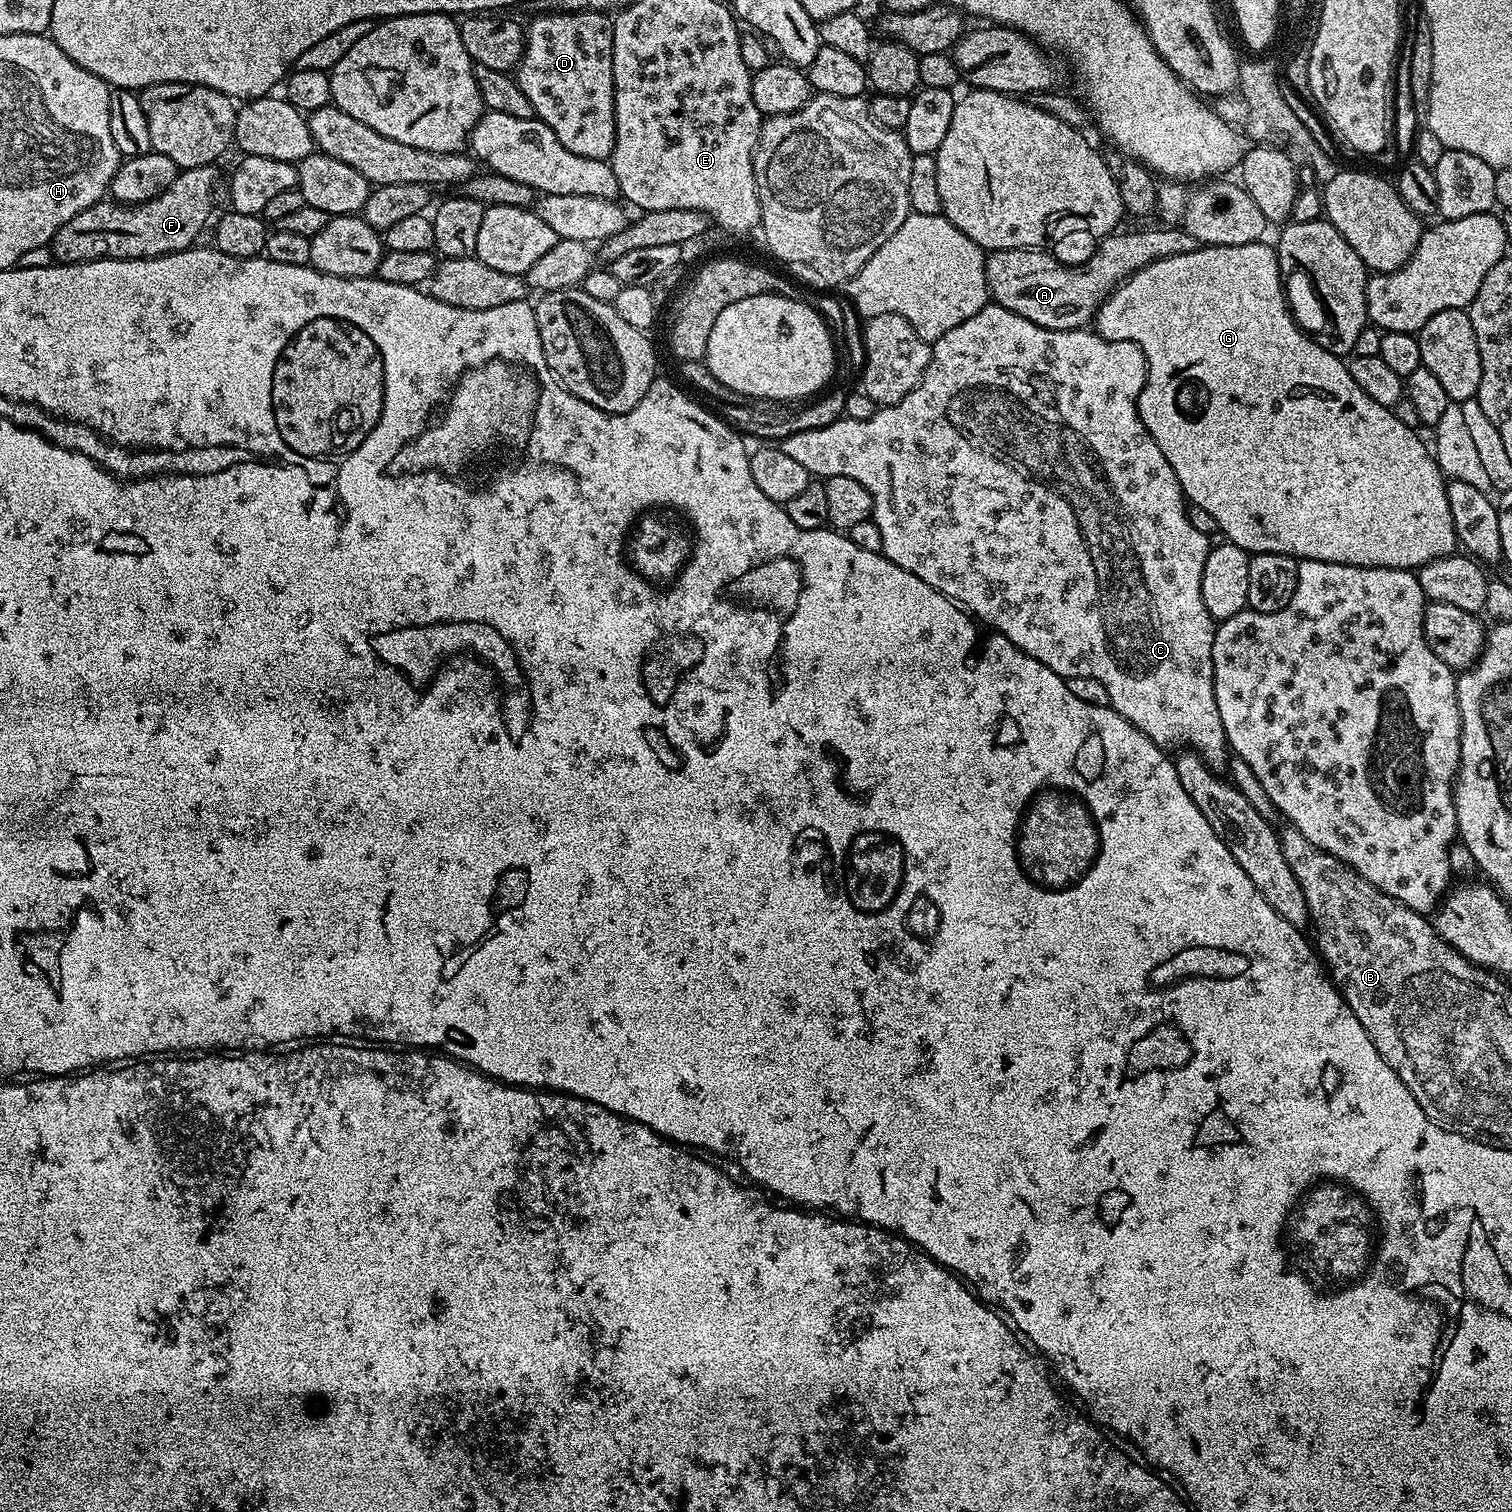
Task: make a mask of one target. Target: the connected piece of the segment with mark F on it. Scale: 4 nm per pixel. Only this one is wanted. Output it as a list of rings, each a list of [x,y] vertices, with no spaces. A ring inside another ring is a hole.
[[[211,164],[185,168],[168,189],[146,202],[101,202],[74,214],[74,218],[52,236],[53,257],[62,264],[81,264],[87,260],[149,260],[151,256],[165,256],[193,247],[199,241],[196,239],[200,231],[207,229],[213,219],[216,170]]]

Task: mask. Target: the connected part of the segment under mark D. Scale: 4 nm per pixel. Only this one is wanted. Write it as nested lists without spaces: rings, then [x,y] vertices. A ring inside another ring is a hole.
[[[549,12],[547,14],[533,15],[533,20],[526,24],[524,38],[524,57],[514,69],[516,85],[530,98],[530,106],[534,106],[536,119],[542,121],[554,134],[558,134],[558,142],[566,146],[574,154],[582,154],[582,158],[595,160],[608,160],[614,150],[616,137],[616,123],[614,122],[614,70],[612,69],[612,20],[603,12]]]

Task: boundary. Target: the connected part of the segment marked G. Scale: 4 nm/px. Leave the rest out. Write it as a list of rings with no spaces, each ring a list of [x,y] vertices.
[[[1259,242],[1240,246],[1201,246],[1194,250],[1194,254],[1178,254],[1177,256],[1167,256],[1161,260],[1156,260],[1150,266],[1133,272],[1123,284],[1119,284],[1108,295],[1108,299],[1100,305],[1100,309],[1096,311],[1094,317],[1095,331],[1099,332],[1102,338],[1107,340],[1133,340],[1144,352],[1144,357],[1148,359],[1148,377],[1144,379],[1144,388],[1140,392],[1140,398],[1137,400],[1136,405],[1140,411],[1142,422],[1150,434],[1150,438],[1154,438],[1158,450],[1162,450],[1162,454],[1166,454],[1166,462],[1170,462],[1170,466],[1180,483],[1180,489],[1184,491],[1187,503],[1189,505],[1197,504],[1224,531],[1223,539],[1227,543],[1237,544],[1238,547],[1246,549],[1249,554],[1253,552],[1273,552],[1274,554],[1294,556],[1300,560],[1321,560],[1322,562],[1334,562],[1335,564],[1362,566],[1363,568],[1406,568],[1409,570],[1419,570],[1423,564],[1429,564],[1432,560],[1453,555],[1457,551],[1458,543],[1454,528],[1454,518],[1450,514],[1450,502],[1447,501],[1446,477],[1440,471],[1440,467],[1436,463],[1436,457],[1430,451],[1429,445],[1427,443],[1424,445],[1420,441],[1420,432],[1417,429],[1403,425],[1395,417],[1393,409],[1386,406],[1378,406],[1378,402],[1374,402],[1374,398],[1369,398],[1358,387],[1358,382],[1354,382],[1354,378],[1350,378],[1350,370],[1347,363],[1341,357],[1330,354],[1330,350],[1322,350],[1322,346],[1318,346],[1318,342],[1314,342],[1312,337],[1297,324],[1288,303],[1284,281],[1280,274],[1280,263],[1276,257],[1276,249],[1271,243],[1266,243]]]

